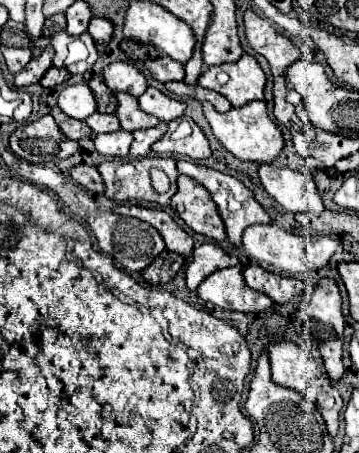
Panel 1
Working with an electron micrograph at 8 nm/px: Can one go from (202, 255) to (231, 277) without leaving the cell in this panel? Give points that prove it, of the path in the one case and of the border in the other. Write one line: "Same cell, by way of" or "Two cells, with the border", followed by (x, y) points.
Two cells, with the border (196, 291), (199, 284), (209, 274), (214, 274), (217, 270), (222, 270), (223, 268), (238, 266), (240, 263)

